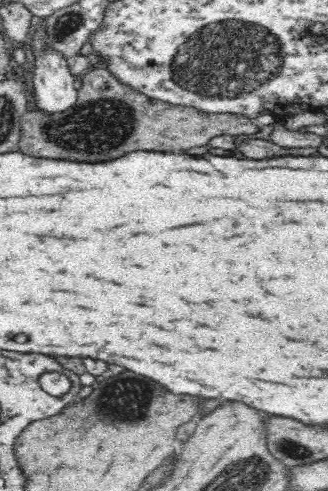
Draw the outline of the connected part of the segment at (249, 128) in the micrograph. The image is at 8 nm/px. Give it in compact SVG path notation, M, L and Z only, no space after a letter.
M95 66L88 69L82 75L82 87L77 91L74 107L60 111L60 113L47 113L38 108L30 111L22 121L21 149L22 153L32 157L44 157L44 159L64 159L64 161L76 161L76 163L104 163L118 159L126 153L140 151L140 149L158 149L159 151L186 151L194 147L208 145L218 135L244 135L258 133L259 128L254 120L245 119L243 116L230 114L208 114L198 112L186 106L172 105L166 102L154 101L144 93L137 91L130 85L125 85L114 72L107 66Z

